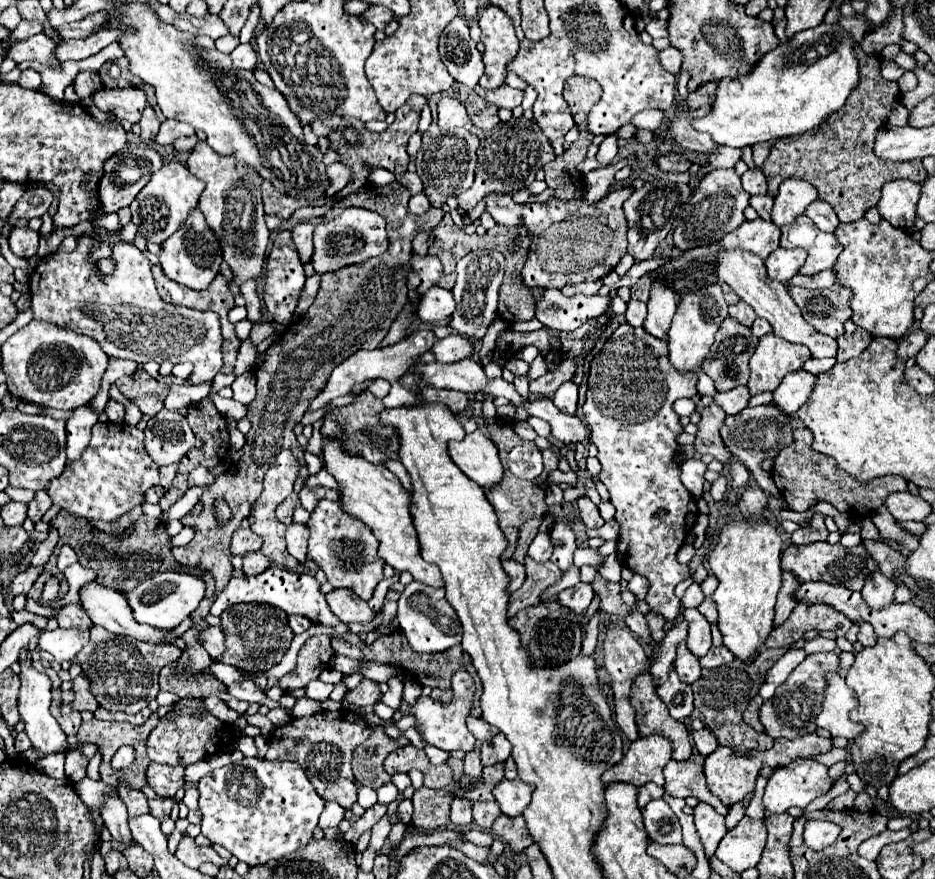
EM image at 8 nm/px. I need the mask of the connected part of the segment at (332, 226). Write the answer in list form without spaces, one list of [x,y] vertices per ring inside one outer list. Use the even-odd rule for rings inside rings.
[[[346,208],[338,218],[330,222],[320,222],[314,230],[314,256],[312,266],[316,274],[336,272],[344,266],[364,262],[372,256],[384,254],[388,248],[388,236],[386,236],[386,222],[380,214],[364,208]]]

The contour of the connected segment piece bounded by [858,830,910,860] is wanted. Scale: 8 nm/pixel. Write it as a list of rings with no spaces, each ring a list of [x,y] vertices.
[[[884,830],[884,832],[868,838],[866,842],[862,842],[860,848],[858,848],[858,854],[860,854],[862,858],[866,858],[866,860],[876,860],[878,854],[880,854],[880,850],[882,850],[888,842],[904,840],[904,838],[908,838],[908,834],[910,834],[910,830],[898,830],[898,832]]]

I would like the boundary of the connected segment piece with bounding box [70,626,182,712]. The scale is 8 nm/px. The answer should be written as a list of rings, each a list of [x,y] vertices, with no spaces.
[[[94,626],[90,630],[88,644],[70,662],[78,664],[82,668],[82,676],[90,680],[90,692],[98,700],[100,708],[120,712],[130,712],[128,708],[134,708],[134,712],[140,712],[158,696],[158,672],[166,664],[174,662],[180,654],[182,650],[176,646],[140,642],[112,634],[102,626]]]

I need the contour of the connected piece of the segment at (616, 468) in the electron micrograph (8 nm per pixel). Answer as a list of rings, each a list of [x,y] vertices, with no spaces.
[[[628,322],[620,324],[614,334],[604,342],[604,346],[594,354],[590,362],[588,394],[584,402],[584,420],[590,428],[590,442],[598,448],[598,460],[602,472],[598,478],[610,490],[610,502],[616,508],[614,518],[620,524],[618,538],[618,560],[632,572],[642,574],[650,580],[650,590],[646,604],[664,616],[664,620],[674,622],[682,612],[682,602],[676,598],[674,588],[682,580],[690,578],[688,566],[676,560],[676,552],[684,544],[686,536],[692,532],[698,506],[696,498],[680,482],[680,468],[672,462],[676,456],[676,436],[682,432],[680,416],[674,412],[672,404],[678,398],[696,394],[696,374],[680,374],[668,360],[666,340],[646,334],[644,328],[634,328]]]

